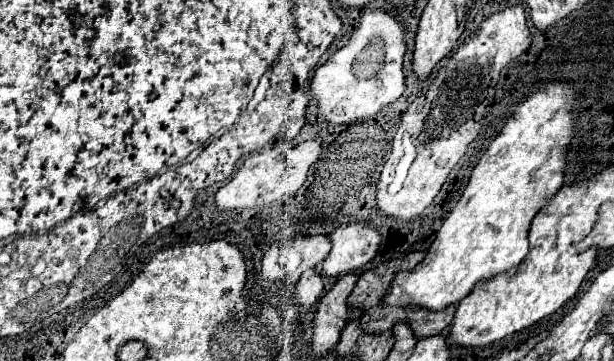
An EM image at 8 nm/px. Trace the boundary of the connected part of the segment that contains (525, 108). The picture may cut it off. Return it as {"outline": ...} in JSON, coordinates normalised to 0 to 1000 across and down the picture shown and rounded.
{"outline":[[[920,230],[891,235],[888,252],[865,263],[852,280],[836,324],[826,335],[809,385],[796,402],[790,429],[780,440],[777,463],[767,479],[767,496],[744,557],[741,579],[731,590],[725,618],[708,651],[699,695],[689,723],[669,745],[647,756],[630,817],[624,823],[624,850],[689,850],[695,861],[718,861],[728,845],[744,845],[780,778],[793,778],[809,756],[829,751],[849,729],[862,695],[858,645],[875,584],[914,524],[917,512],[917,463],[920,463],[920,407],[933,374],[933,247]]]}

